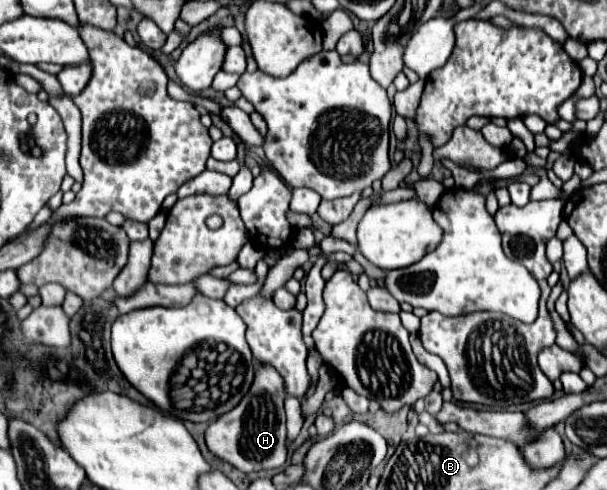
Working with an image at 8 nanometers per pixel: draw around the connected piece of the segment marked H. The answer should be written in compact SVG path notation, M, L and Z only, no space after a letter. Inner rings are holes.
M258 367L252 389L228 413L220 415L206 429L208 449L222 461L234 465L244 473L282 467L286 461L286 415L284 415L284 379L270 367Z

